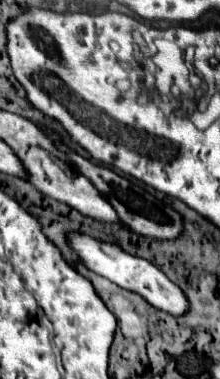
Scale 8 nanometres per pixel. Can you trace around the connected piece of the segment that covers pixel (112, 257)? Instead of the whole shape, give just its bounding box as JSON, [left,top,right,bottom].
[67,232,189,316]

